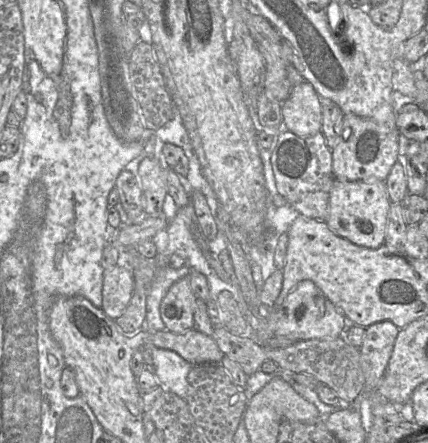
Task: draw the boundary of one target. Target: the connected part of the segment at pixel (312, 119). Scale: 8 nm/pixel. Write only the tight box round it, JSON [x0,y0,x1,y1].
[282,81,322,137]

